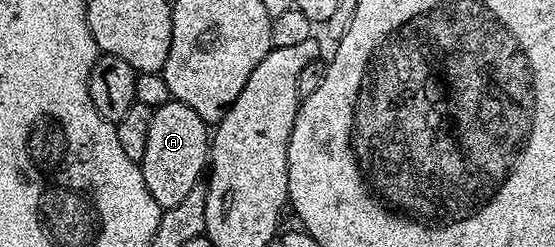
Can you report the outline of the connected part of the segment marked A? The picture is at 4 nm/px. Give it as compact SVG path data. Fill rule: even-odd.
M174 99L158 106L151 114L149 139L145 141L145 155L141 162L145 187L160 209L177 207L195 185L200 184L202 175L209 165L209 125L185 103Z

